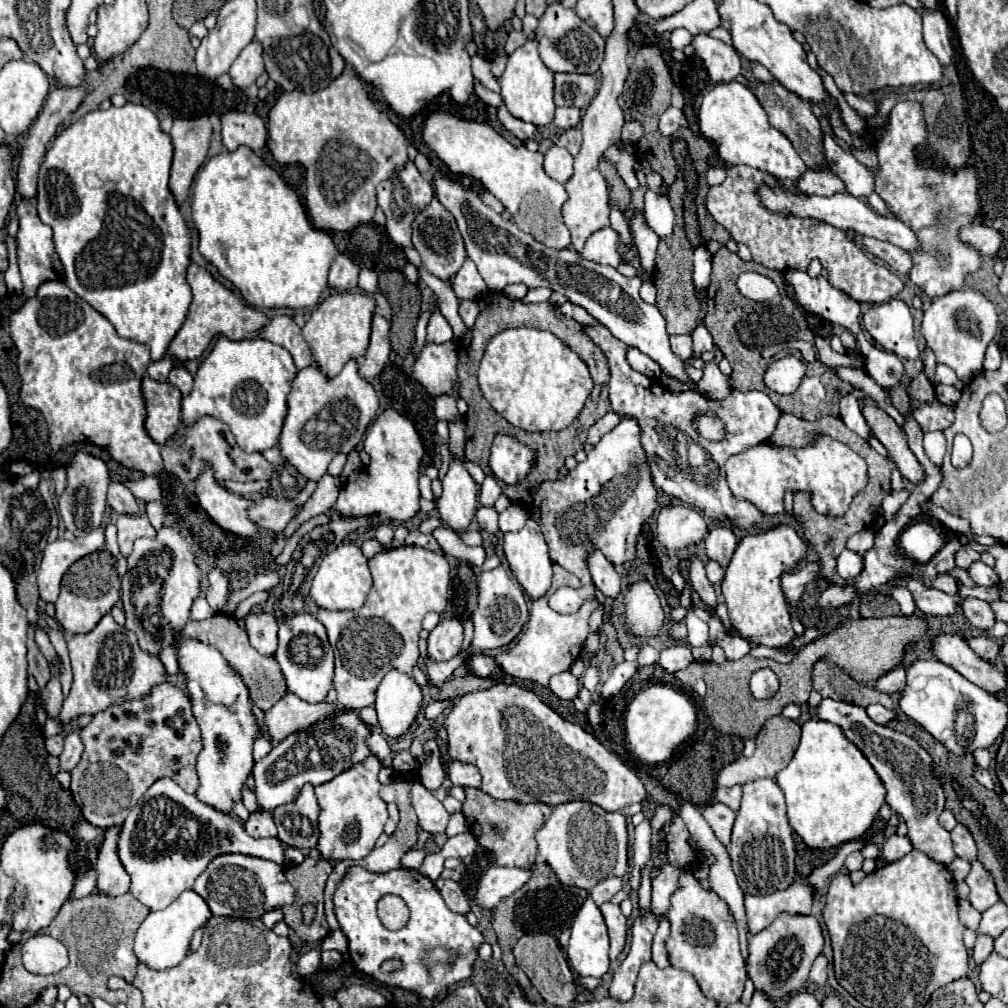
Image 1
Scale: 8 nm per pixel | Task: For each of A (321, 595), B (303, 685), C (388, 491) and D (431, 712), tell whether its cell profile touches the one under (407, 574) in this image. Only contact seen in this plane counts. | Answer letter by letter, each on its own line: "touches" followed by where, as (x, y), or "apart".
A: touches (364, 599)
B: touches (330, 646)
C: apart
D: apart

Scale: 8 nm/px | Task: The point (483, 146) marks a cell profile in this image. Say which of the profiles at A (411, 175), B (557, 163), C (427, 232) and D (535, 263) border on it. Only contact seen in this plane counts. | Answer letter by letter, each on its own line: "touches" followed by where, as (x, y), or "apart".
A: apart
B: touches (548, 175)
C: apart
D: touches (536, 239)

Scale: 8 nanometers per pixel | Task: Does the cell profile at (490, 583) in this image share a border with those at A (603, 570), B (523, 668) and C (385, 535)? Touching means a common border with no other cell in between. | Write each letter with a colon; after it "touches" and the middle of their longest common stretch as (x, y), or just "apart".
A: apart
B: touches (517, 634)
C: apart

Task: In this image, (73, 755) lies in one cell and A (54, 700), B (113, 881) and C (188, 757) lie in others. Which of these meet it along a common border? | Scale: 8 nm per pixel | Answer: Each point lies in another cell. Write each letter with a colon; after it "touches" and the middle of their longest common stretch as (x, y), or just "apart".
A: apart
B: apart
C: touches (82, 751)

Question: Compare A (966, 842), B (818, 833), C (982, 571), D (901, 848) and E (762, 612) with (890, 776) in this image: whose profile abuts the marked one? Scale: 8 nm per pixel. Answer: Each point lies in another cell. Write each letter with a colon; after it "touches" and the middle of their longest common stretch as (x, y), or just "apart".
A: touches (951, 844)
B: touches (860, 750)
C: apart
D: touches (910, 842)
E: apart

